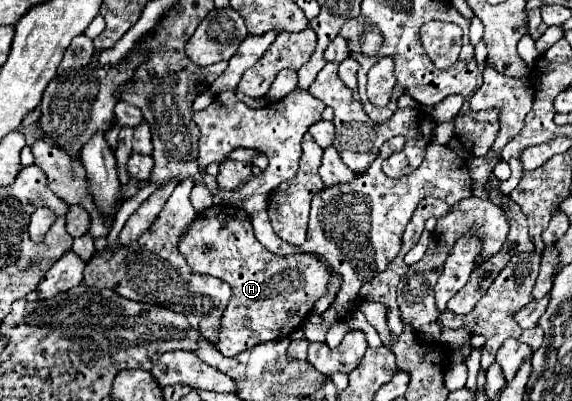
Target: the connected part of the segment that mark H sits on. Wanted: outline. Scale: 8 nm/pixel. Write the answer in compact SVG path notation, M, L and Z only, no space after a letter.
M219 204L211 206L197 214L193 224L183 232L179 238L179 252L185 256L187 264L193 272L199 274L211 274L231 286L231 300L225 308L219 340L213 342L215 348L221 350L223 356L237 356L243 350L249 350L257 344L281 340L289 336L293 330L299 330L303 320L313 310L315 300L327 294L331 270L315 256L315 254L293 254L293 256L275 256L271 254L253 234L253 224L249 216L241 208L235 208L231 204Z

